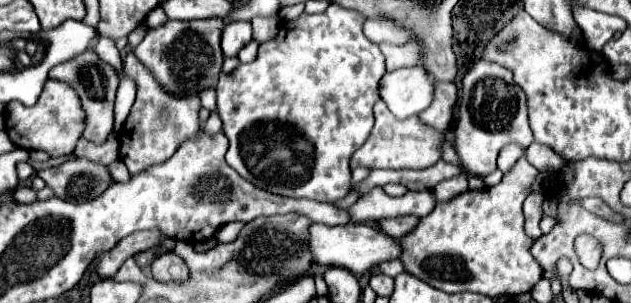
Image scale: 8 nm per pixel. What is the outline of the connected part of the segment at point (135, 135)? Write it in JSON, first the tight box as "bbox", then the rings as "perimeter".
{"bbox":[119,52,201,174],"perimeter":[[[133,52],[127,54],[123,68],[129,74],[129,78],[133,78],[137,84],[137,100],[131,108],[127,122],[123,124],[123,132],[119,132],[121,160],[125,162],[131,174],[139,174],[155,164],[169,160],[183,142],[197,138],[197,134],[201,132],[201,120],[199,120],[201,102],[197,96],[167,94],[157,84],[153,74],[133,56]]]}

